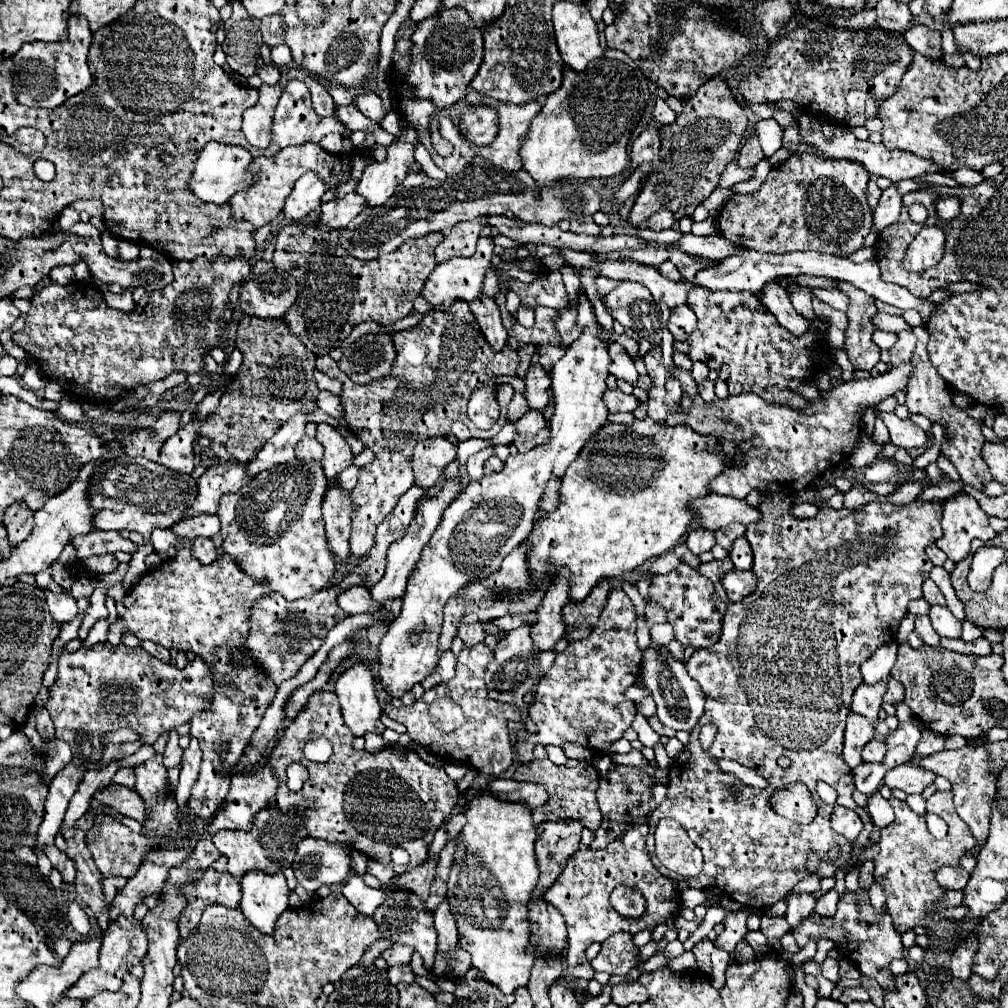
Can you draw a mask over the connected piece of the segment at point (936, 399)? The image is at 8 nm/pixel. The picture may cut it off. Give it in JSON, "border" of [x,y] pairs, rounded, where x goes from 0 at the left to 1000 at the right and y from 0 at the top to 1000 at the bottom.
{"border":[[[909,323],[907,325],[907,331],[911,333],[911,341],[909,341],[909,347],[905,351],[905,363],[907,363],[907,369],[905,369],[905,375],[901,379],[901,387],[899,387],[899,403],[905,411],[913,411],[913,413],[919,413],[925,421],[933,421],[937,425],[937,438],[933,442],[933,448],[950,464],[952,468],[952,474],[974,486],[976,478],[984,476],[984,472],[980,470],[980,464],[978,464],[978,458],[972,456],[972,440],[976,440],[976,433],[972,429],[972,417],[966,417],[962,415],[956,407],[948,405],[944,401],[944,395],[938,387],[938,381],[937,377],[933,375],[933,371],[929,369],[929,365],[923,361],[921,357],[921,351],[919,351],[919,341],[921,341],[921,327],[917,323]]]}

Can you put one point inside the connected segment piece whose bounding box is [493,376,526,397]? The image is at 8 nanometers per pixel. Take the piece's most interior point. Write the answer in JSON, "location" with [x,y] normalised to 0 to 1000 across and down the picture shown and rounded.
{"location":[514,381]}

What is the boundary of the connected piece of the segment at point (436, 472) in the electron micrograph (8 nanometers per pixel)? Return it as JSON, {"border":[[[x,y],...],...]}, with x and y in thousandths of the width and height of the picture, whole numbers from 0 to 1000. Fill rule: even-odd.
{"border":[[[425,435],[417,438],[417,442],[411,446],[413,478],[417,478],[421,484],[429,484],[450,454],[452,442],[442,435]]]}

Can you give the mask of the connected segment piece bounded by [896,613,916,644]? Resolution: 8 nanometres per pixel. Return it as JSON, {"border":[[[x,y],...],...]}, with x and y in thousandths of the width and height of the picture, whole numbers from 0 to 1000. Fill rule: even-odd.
{"border":[[[900,608],[899,611],[895,614],[893,621],[891,622],[891,627],[889,627],[889,636],[892,639],[899,638],[901,630],[907,625],[907,615],[909,611],[906,609]]]}

